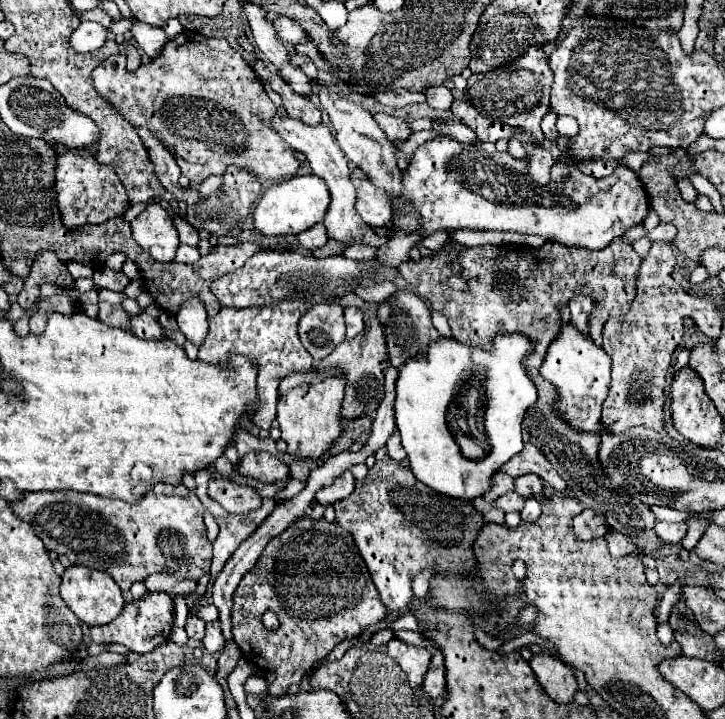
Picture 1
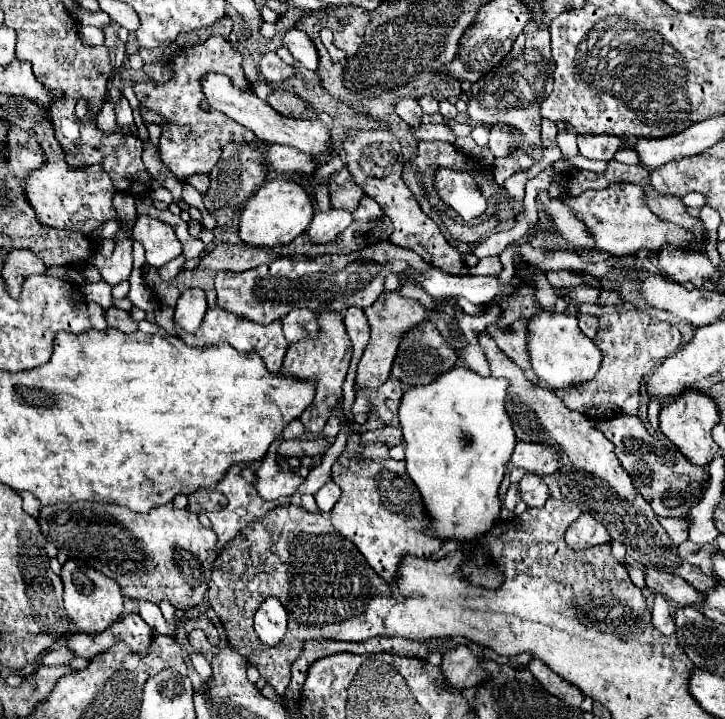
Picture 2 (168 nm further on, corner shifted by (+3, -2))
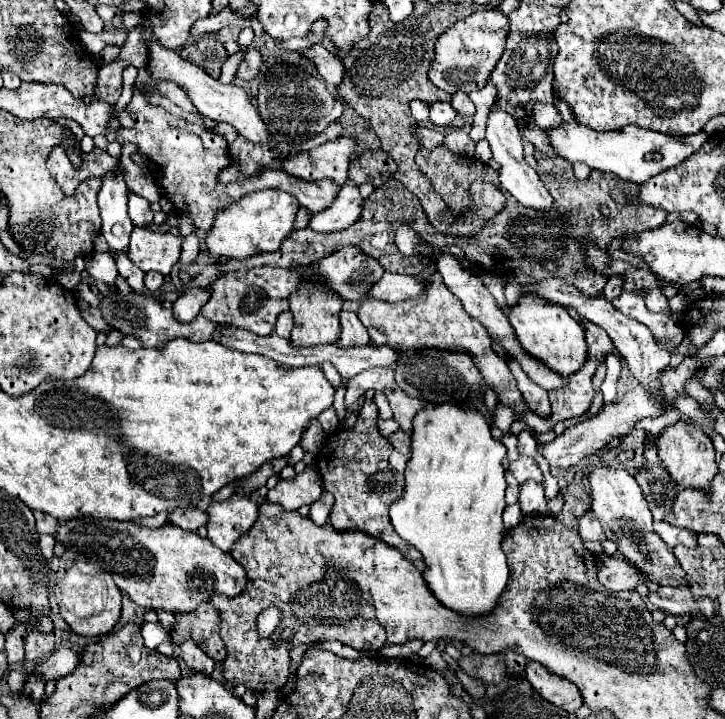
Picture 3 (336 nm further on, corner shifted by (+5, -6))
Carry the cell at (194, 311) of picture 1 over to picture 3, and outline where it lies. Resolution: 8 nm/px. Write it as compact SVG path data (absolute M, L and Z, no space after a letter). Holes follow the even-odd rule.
M190 286L182 296L178 296L178 300L174 302L172 310L176 320L180 322L190 322L200 314L200 308L208 302L210 292L198 286Z

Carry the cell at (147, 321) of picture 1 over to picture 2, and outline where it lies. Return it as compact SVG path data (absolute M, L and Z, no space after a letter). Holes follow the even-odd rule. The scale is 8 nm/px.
M108 308L106 314L104 314L104 318L106 318L106 322L108 322L110 328L122 330L126 334L132 334L132 332L138 330L138 322L128 312L124 312L120 308Z

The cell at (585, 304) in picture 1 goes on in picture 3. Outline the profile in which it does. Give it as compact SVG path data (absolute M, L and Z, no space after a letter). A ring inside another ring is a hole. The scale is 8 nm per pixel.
M612 276L608 280L606 288L604 288L604 296L608 300L614 300L614 298L618 298L622 294L622 290L624 290L624 278L622 276Z

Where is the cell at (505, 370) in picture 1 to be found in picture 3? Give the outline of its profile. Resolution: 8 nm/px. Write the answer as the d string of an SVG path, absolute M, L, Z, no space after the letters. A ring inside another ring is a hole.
M446 402L422 410L414 418L412 456L406 468L406 486L398 500L390 504L390 522L396 534L414 546L422 556L426 570L422 572L426 586L446 608L462 616L484 616L492 612L508 582L506 554L500 544L506 528L502 524L504 502L504 466L506 446L496 442L490 434L486 418L476 410L466 410L458 402Z

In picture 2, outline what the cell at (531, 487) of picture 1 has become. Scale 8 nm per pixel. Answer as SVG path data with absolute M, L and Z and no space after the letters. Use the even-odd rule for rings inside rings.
M526 474L520 480L520 494L528 506L542 506L548 500L548 488L540 476Z

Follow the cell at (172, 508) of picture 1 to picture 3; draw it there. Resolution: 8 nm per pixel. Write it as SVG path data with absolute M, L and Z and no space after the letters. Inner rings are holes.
M80 518L80 520L68 520L60 522L58 542L64 548L70 548L72 552L84 556L88 562L100 566L104 572L108 572L116 586L128 594L136 604L144 608L166 608L168 612L180 610L180 612L192 612L200 602L210 600L216 592L224 596L238 596L248 582L246 570L224 550L216 548L208 538L200 538L196 532L184 532L182 528L174 528L172 524L164 524L160 528L144 528L134 522L118 522L118 520L96 520L96 518Z

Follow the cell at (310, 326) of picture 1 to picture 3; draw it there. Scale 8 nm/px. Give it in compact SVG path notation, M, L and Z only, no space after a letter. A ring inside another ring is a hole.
M282 312L276 320L276 330L274 330L278 336L284 336L284 338L290 338L290 332L292 332L292 312Z

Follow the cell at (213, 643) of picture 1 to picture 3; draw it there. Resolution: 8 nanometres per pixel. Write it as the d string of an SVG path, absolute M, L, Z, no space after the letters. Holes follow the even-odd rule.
M202 602L200 608L192 612L174 612L176 626L170 632L174 644L184 640L194 640L214 662L222 662L226 658L226 646L220 638L220 612Z

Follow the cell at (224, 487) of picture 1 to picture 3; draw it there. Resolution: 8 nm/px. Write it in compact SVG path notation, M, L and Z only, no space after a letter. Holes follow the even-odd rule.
M186 508L186 510L172 510L168 514L168 522L182 528L182 530L188 530L188 532L196 532L200 526L206 524L206 514L200 510L200 508Z

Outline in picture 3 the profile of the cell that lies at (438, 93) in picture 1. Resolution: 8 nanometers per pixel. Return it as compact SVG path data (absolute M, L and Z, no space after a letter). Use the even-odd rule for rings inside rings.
M412 100L412 104L410 104L410 112L412 112L412 116L414 116L418 122L428 120L428 104L424 104L424 102Z

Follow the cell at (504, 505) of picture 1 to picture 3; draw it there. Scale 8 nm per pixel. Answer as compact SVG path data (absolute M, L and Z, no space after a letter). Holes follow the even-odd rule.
M506 468L506 482L508 482L506 504L516 504L518 502L518 492L520 492L520 484L516 482L516 478L512 476L512 472L508 468Z

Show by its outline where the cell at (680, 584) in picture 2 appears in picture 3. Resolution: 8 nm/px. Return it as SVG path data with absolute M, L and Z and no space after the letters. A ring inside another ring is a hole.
M602 558L596 562L596 568L600 584L610 592L634 590L644 578L644 574L640 574L632 564L618 558Z

